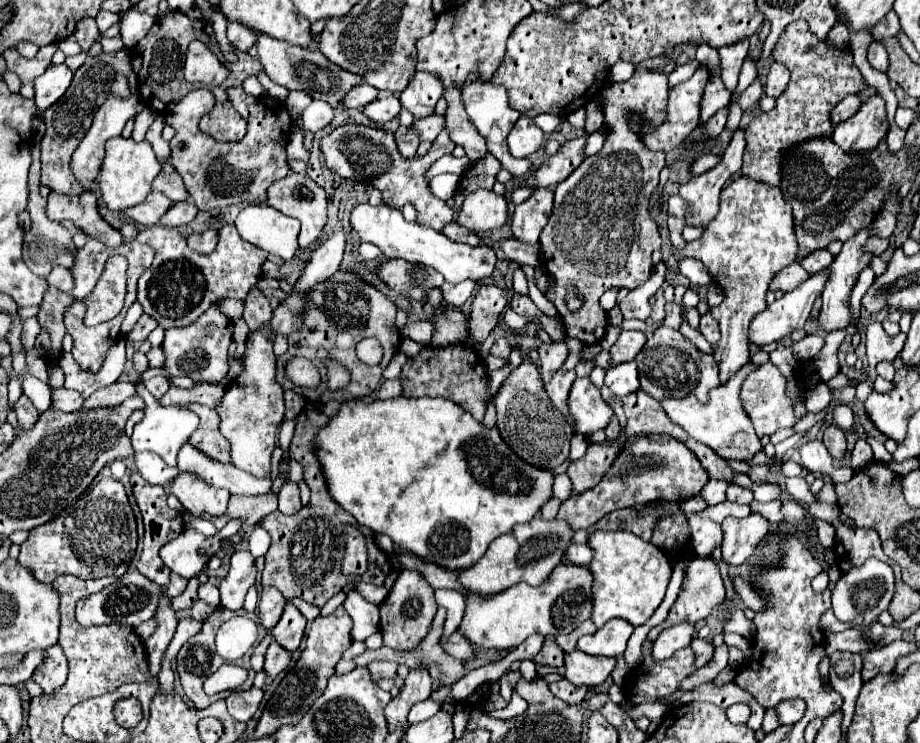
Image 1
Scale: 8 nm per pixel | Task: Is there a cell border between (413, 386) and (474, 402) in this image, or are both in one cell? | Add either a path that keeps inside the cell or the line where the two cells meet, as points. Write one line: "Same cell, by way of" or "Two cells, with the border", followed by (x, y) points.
Same cell, by way of (446, 392)

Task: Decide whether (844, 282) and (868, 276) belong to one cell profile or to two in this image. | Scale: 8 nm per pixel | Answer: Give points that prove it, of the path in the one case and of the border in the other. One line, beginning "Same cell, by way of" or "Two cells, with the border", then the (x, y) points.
Two cells, with the border (851, 324), (851, 308), (849, 307), (849, 301), (851, 298), (852, 290), (858, 280), (860, 273), (866, 267), (869, 266)

